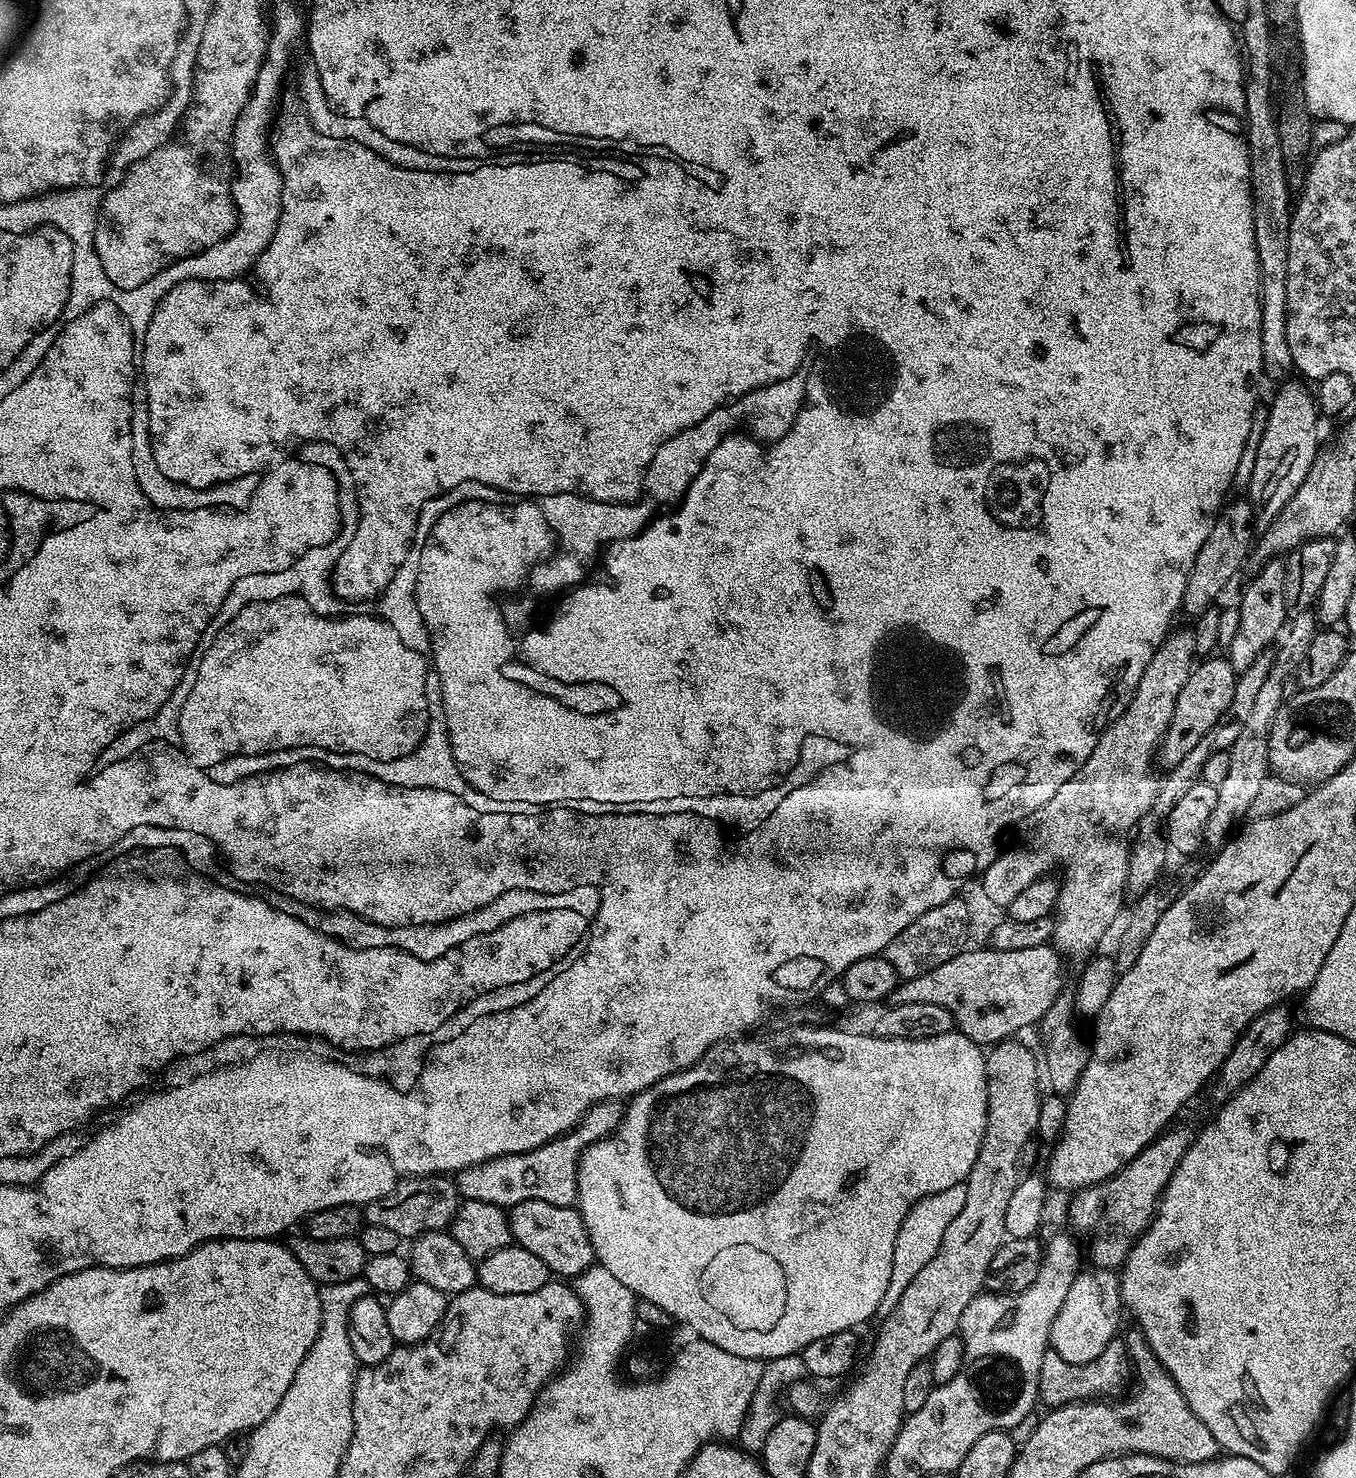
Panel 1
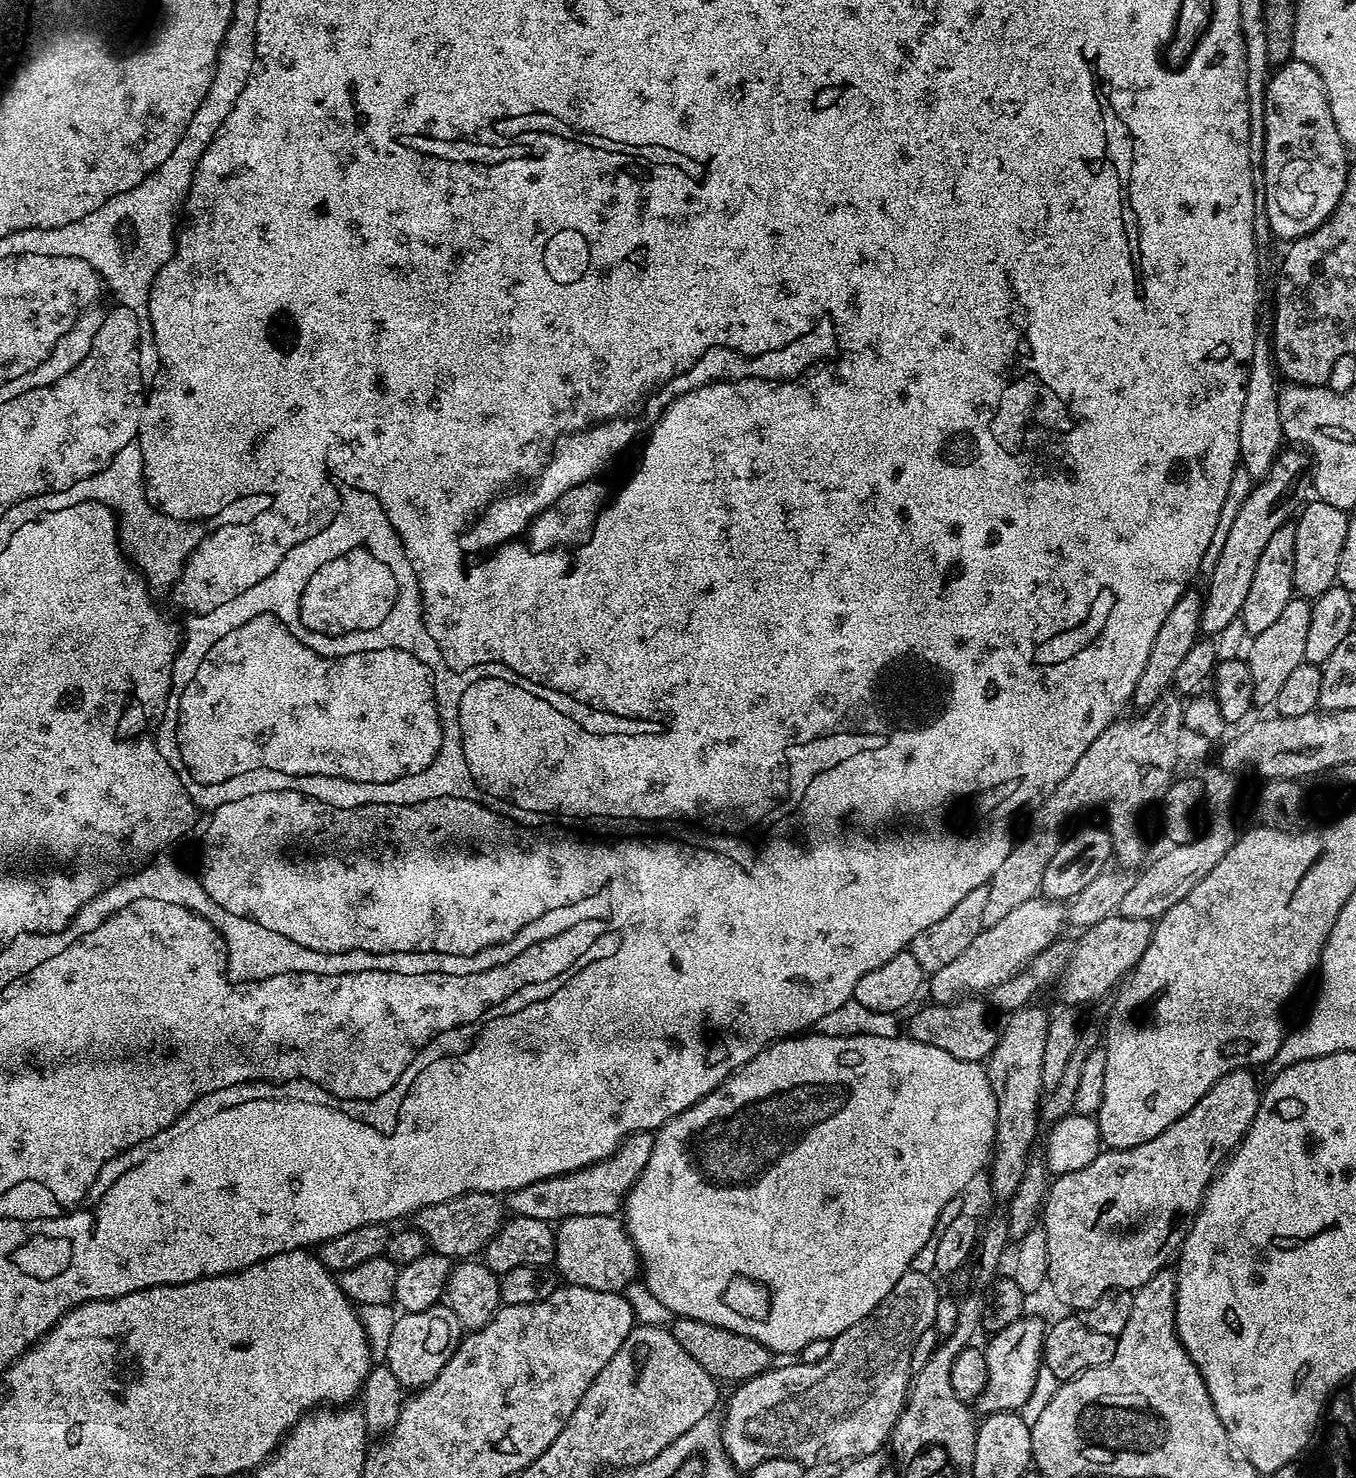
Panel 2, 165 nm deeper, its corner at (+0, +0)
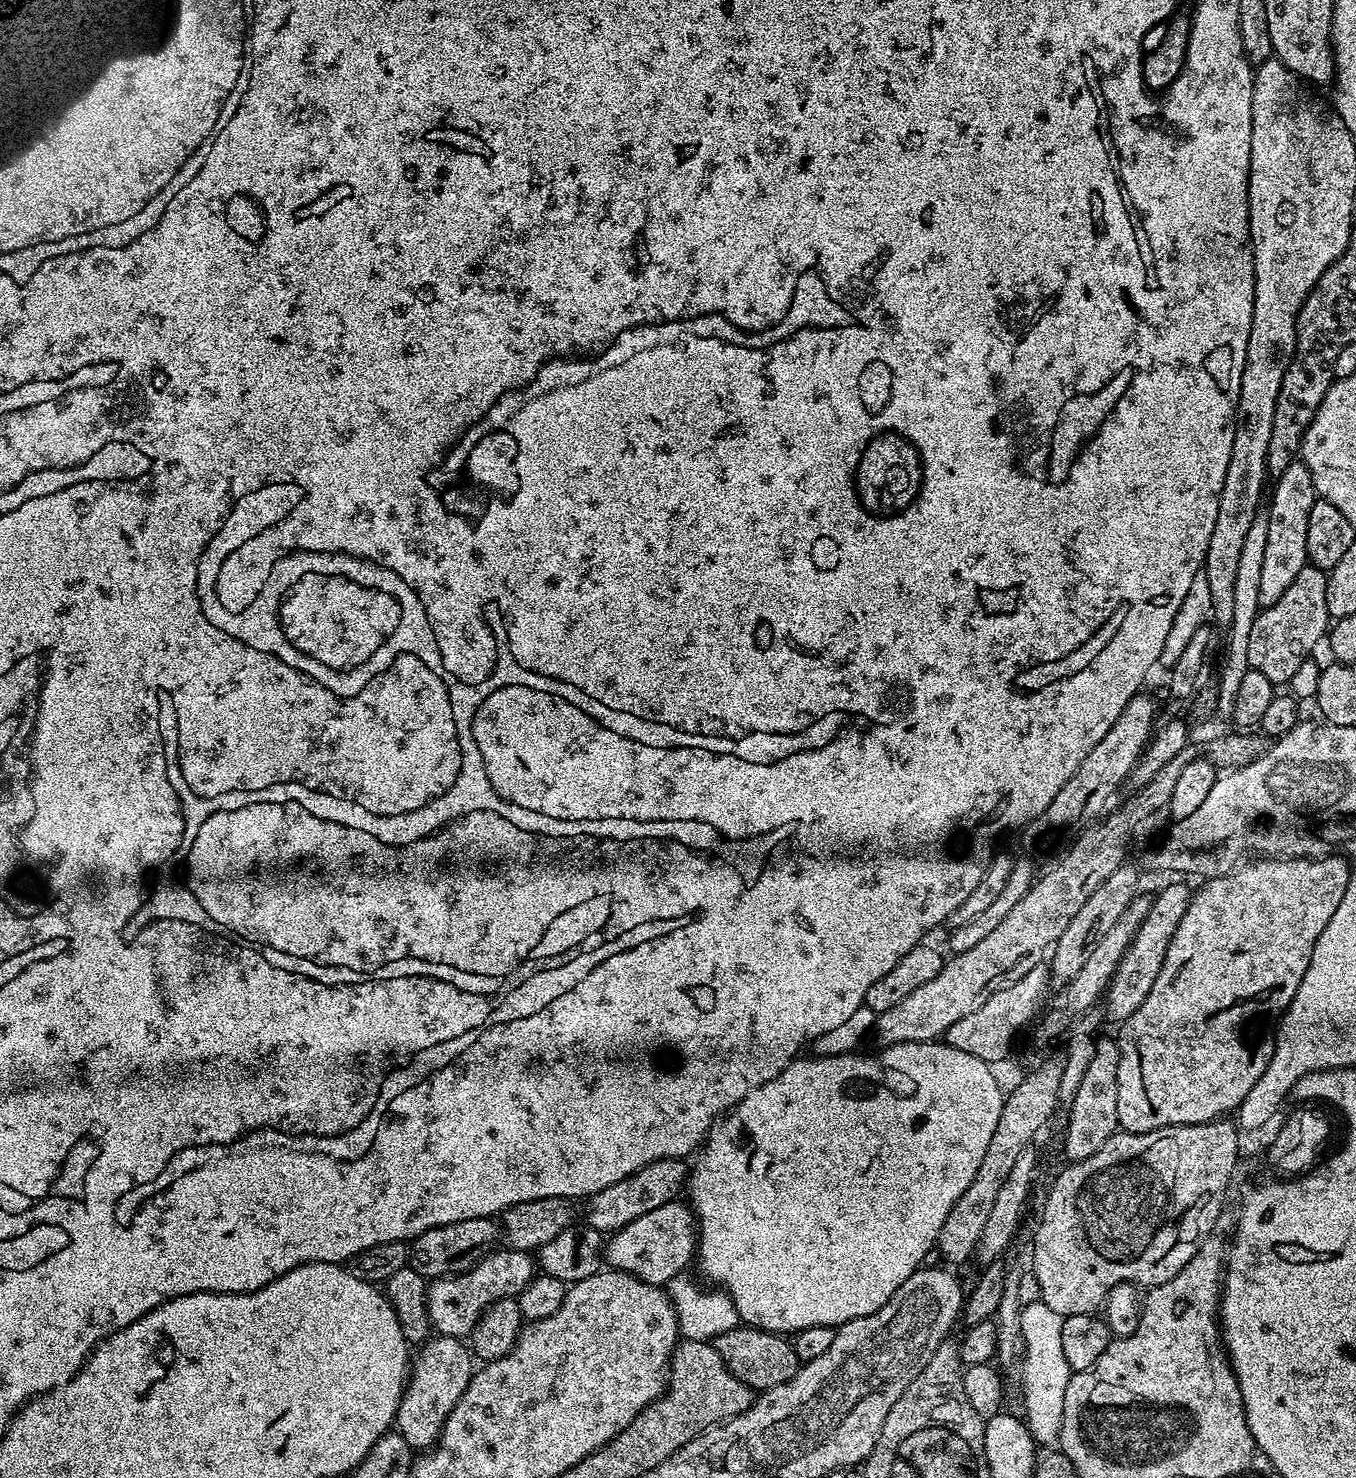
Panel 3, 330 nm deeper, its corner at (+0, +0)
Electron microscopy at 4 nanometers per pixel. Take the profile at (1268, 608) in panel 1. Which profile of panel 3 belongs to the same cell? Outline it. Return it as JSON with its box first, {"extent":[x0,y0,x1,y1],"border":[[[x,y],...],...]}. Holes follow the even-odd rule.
{"extent":[1258,462,1317,608],"border":[[[1294,462],[1290,466],[1286,466],[1286,470],[1282,470],[1282,474],[1275,477],[1273,486],[1270,488],[1270,496],[1272,492],[1272,501],[1267,501],[1266,511],[1268,513],[1268,521],[1270,527],[1266,537],[1266,555],[1262,557],[1262,574],[1258,585],[1258,602],[1261,608],[1269,608],[1274,606],[1274,602],[1278,602],[1278,598],[1282,598],[1282,594],[1286,594],[1290,582],[1294,582],[1294,578],[1298,578],[1298,570],[1302,570],[1308,564],[1308,555],[1306,554],[1306,525],[1310,522],[1310,510],[1317,500],[1316,491],[1314,490],[1314,480],[1310,478],[1310,472],[1303,462]]]}

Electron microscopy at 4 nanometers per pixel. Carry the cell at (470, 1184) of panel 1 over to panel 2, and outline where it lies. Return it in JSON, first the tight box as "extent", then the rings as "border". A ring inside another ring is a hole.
{"extent":[507,1132,653,1222],"border":[[[635,1132],[633,1136],[624,1137],[606,1159],[596,1164],[561,1176],[551,1176],[507,1193],[507,1211],[512,1216],[549,1222],[559,1222],[571,1216],[615,1216],[621,1211],[625,1196],[650,1160],[650,1150],[653,1148],[653,1133]]]}

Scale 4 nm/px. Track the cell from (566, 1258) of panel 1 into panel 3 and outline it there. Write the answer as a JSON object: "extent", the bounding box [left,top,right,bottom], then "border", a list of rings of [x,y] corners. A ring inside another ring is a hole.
{"extent":[604,1198,697,1286],"border":[[[677,1198],[611,1233],[604,1246],[604,1259],[609,1269],[637,1276],[647,1284],[667,1286],[670,1278],[681,1275],[691,1260],[693,1263],[697,1243],[696,1214]]]}

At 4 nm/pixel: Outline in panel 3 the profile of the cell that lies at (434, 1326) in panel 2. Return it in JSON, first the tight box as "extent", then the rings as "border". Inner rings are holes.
{"extent":[394,1334,474,1450],"border":[[[436,1334],[423,1343],[411,1357],[408,1382],[394,1421],[395,1431],[406,1438],[414,1450],[427,1450],[440,1439],[446,1418],[450,1418],[450,1410],[458,1406],[474,1375],[474,1357],[463,1339]]]}

